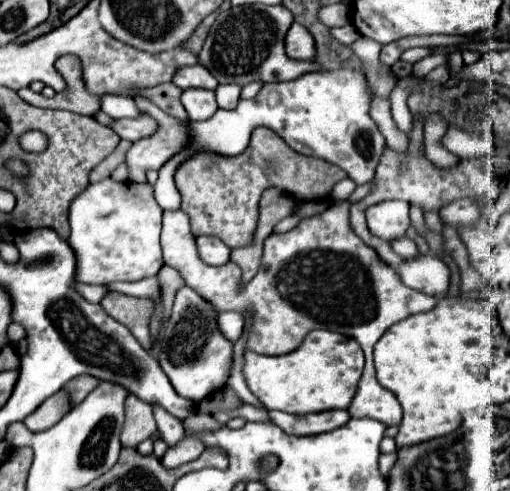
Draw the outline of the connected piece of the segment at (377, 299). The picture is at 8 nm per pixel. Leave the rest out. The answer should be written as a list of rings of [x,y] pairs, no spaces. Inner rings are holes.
[[[342,201],[342,203],[336,203],[328,209],[324,209],[318,215],[302,219],[298,223],[298,227],[294,227],[288,233],[272,233],[264,241],[264,255],[262,255],[262,265],[260,265],[258,275],[250,283],[246,283],[244,289],[240,287],[242,271],[236,263],[212,267],[200,259],[200,255],[196,253],[196,239],[190,233],[190,223],[188,223],[188,217],[184,215],[184,211],[164,211],[164,227],[162,227],[164,261],[166,261],[166,265],[174,267],[184,277],[188,287],[192,287],[198,295],[208,299],[218,311],[238,311],[244,315],[248,307],[254,309],[254,323],[252,323],[248,345],[246,345],[254,353],[260,353],[260,355],[290,353],[304,341],[306,333],[314,331],[316,327],[336,331],[346,337],[354,337],[362,345],[362,351],[366,355],[366,367],[364,367],[362,379],[358,383],[358,391],[354,395],[354,401],[348,407],[348,413],[352,417],[378,419],[384,425],[400,425],[402,407],[400,407],[398,399],[394,397],[394,393],[380,387],[380,383],[376,381],[372,349],[374,349],[376,341],[384,335],[384,331],[388,331],[394,323],[398,323],[410,315],[430,311],[430,309],[434,309],[434,305],[438,301],[436,301],[436,297],[424,295],[420,291],[412,291],[410,287],[404,287],[404,283],[400,283],[396,269],[382,263],[382,259],[376,255],[376,251],[366,247],[364,241],[350,229],[348,209],[350,209],[350,203]]]

